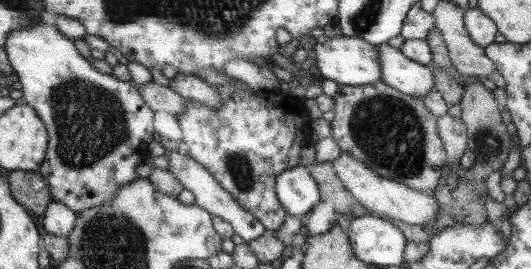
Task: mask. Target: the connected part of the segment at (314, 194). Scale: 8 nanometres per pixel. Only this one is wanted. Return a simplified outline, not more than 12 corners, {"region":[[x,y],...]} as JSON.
{"region":[[297,164],[274,182],[277,199],[291,216],[320,201],[317,183]]}

